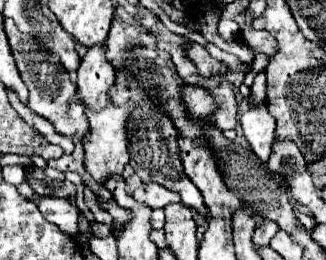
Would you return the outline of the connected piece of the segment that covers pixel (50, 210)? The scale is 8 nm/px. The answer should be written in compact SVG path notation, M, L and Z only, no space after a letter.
M27 181L21 183L17 189L19 189L19 193L21 193L23 197L29 197L31 201L35 201L37 207L39 207L39 211L43 213L43 217L45 217L47 221L55 223L63 233L75 235L75 233L79 231L79 229L77 229L79 209L77 209L73 203L69 203L67 199L37 195Z

